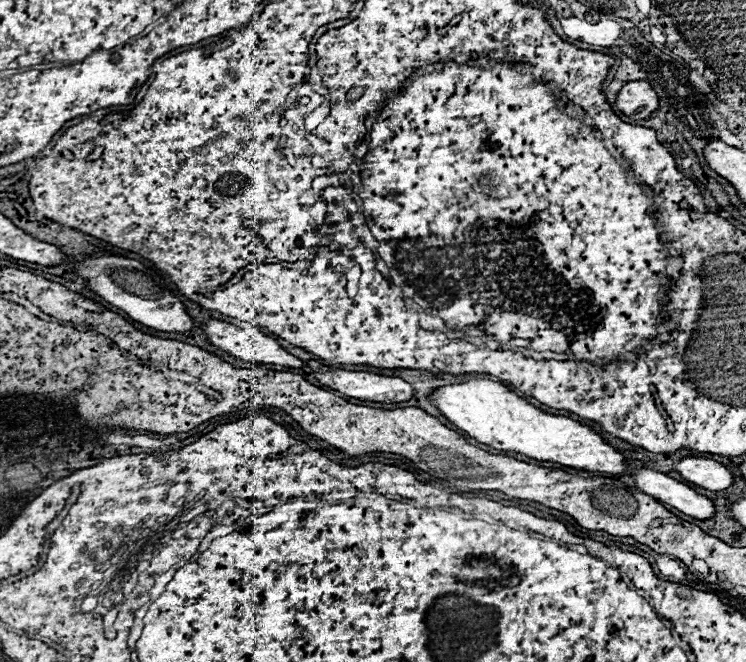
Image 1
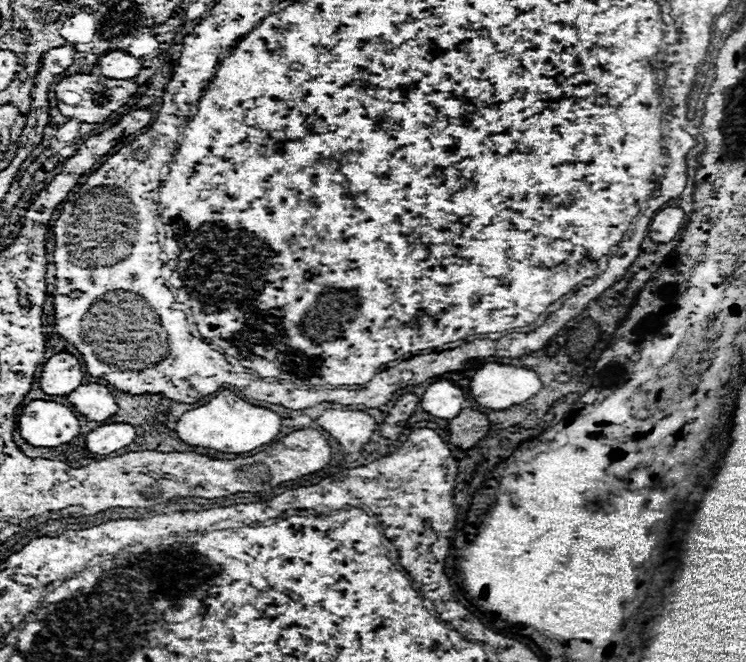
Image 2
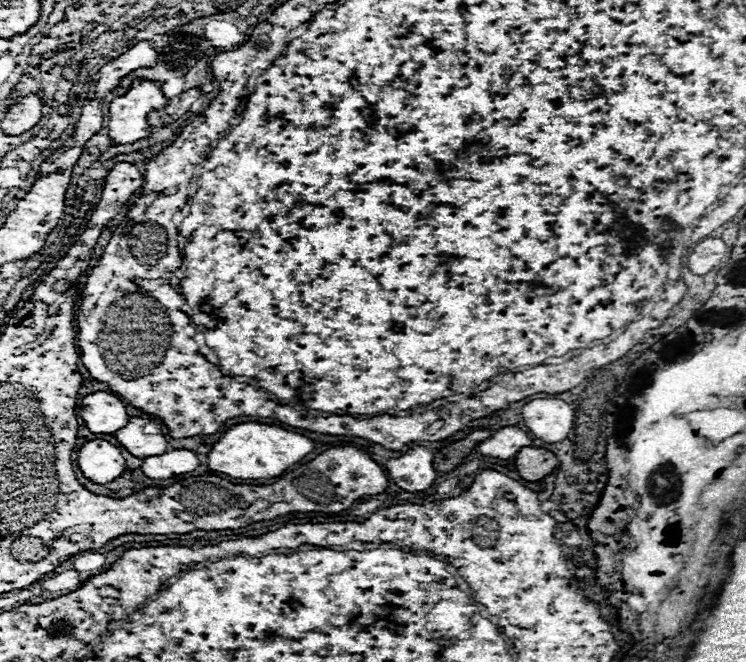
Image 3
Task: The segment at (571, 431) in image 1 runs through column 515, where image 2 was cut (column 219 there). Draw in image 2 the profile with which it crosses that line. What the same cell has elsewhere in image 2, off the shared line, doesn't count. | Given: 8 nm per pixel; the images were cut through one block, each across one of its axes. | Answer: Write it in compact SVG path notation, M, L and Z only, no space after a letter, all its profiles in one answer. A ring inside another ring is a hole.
M222 390L210 402L204 406L198 406L194 410L184 412L176 422L176 434L182 442L192 446L206 446L214 448L218 452L230 452L230 454L242 454L250 452L258 446L264 446L272 442L280 432L280 416L268 408L252 406L246 400L238 398L230 390Z

